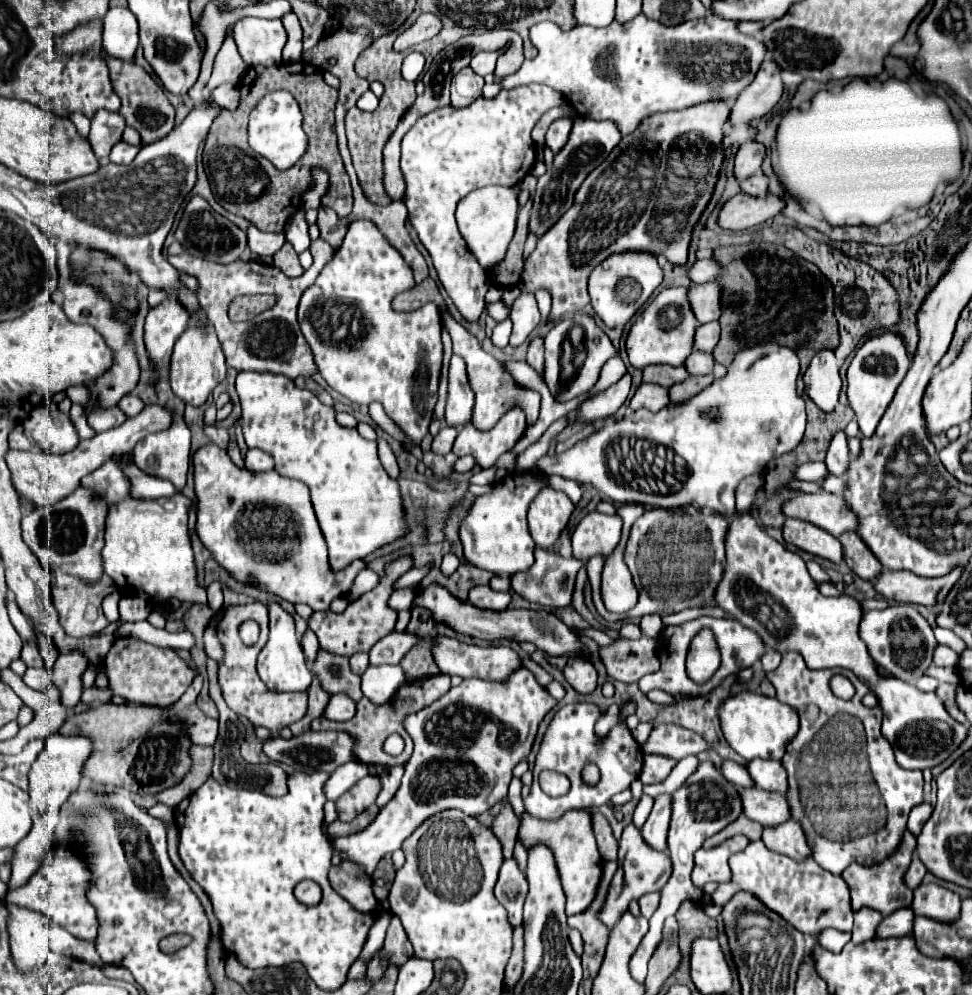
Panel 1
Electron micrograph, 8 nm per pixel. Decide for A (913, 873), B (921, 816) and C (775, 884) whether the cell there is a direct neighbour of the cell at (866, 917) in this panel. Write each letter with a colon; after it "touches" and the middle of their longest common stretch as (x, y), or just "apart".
A: apart
B: apart
C: touches (853, 921)

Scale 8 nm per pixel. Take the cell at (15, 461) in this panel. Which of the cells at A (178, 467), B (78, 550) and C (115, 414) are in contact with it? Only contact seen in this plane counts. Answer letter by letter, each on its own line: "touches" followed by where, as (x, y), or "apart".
A: touches (153, 432)
B: touches (57, 502)
C: touches (111, 428)

